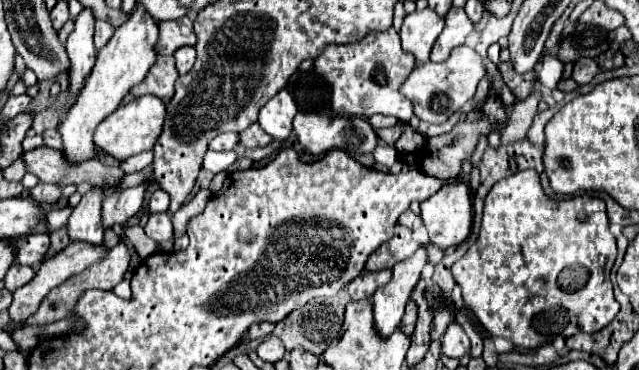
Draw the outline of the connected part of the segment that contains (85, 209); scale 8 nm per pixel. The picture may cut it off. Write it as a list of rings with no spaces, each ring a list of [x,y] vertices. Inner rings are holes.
[[[92,189],[74,207],[66,225],[70,241],[84,241],[92,245],[102,243],[104,229],[100,229],[100,205],[104,201],[104,195],[106,189]]]

